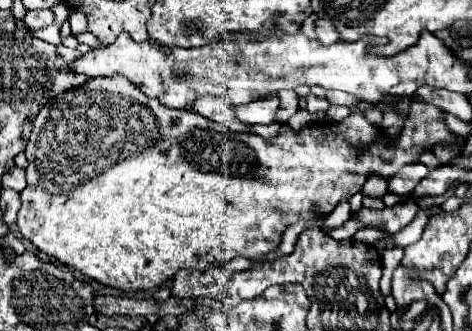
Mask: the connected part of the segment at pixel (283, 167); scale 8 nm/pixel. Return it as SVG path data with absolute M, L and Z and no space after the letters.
M112 75L112 77L94 77L86 85L76 87L74 91L62 93L58 99L46 103L46 107L38 113L34 121L34 129L26 147L26 157L28 157L28 169L26 169L26 179L28 185L20 193L22 207L18 211L18 229L24 239L28 239L36 249L42 253L48 253L56 257L60 263L84 273L86 277L120 289L120 291L148 291L154 287L160 287L162 283L170 281L176 271L180 269L198 269L206 271L212 265L222 265L232 261L234 257L264 257L270 251L274 251L280 245L282 233L296 221L300 219L312 219L312 217L322 217L334 211L334 207L354 191L360 191L366 183L368 177L380 175L384 179L390 179L392 175L398 173L398 167L394 163L394 157L404 157L404 165L408 163L418 163L418 157L422 151L432 149L438 143L454 143L456 135L444 125L444 111L438 109L432 103L424 103L418 97L412 97L410 101L410 111L406 115L406 125L402 133L392 141L382 133L382 129L376 129L364 119L364 113L354 111L348 115L344 121L334 123L334 121L324 121L316 125L308 125L300 129L298 133L290 129L288 125L280 127L280 133L272 139L260 139L256 135L248 133L236 133L228 131L226 127L218 123L210 123L210 119L202 119L200 115L192 111L182 111L182 109L170 109L164 107L158 99L146 97L142 91L136 91L134 85L128 83L126 77L122 75Z

